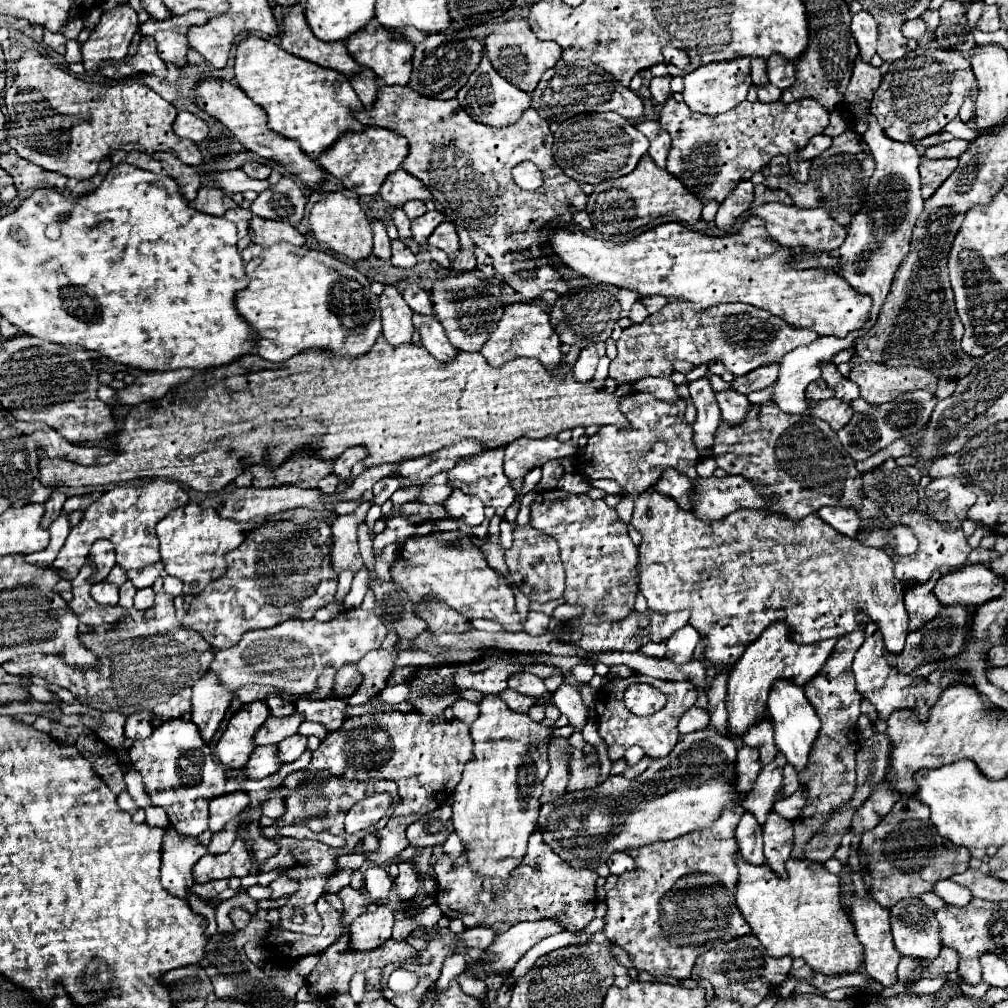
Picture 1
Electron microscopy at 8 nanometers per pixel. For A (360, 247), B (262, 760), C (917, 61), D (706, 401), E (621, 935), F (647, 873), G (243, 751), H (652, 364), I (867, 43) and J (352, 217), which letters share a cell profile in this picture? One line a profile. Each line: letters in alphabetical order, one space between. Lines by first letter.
A J
B
C
D
E F
G
H
I

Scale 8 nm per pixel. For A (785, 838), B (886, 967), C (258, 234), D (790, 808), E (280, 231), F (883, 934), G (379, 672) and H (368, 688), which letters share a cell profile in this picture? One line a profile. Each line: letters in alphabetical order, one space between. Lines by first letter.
A
B F
C E
D
G H

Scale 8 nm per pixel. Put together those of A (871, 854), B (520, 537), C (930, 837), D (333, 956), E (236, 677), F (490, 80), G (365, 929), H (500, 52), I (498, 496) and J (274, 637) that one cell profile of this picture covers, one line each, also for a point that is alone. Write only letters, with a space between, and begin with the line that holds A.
A C
B
D
E J
F
G
H
I

